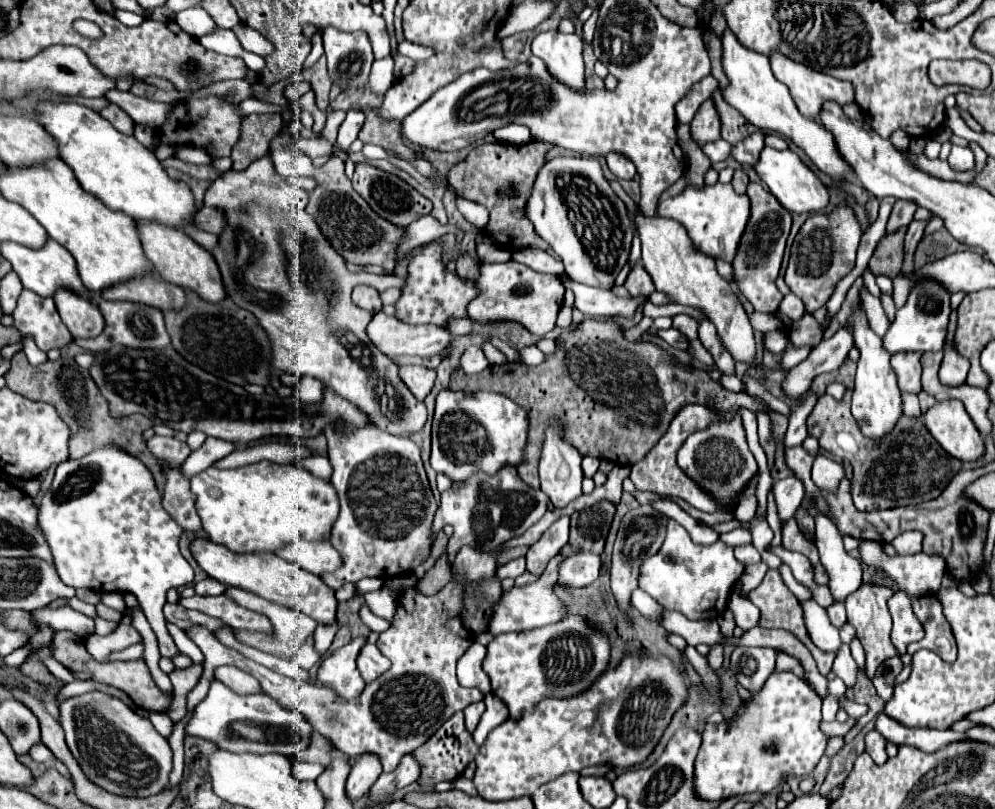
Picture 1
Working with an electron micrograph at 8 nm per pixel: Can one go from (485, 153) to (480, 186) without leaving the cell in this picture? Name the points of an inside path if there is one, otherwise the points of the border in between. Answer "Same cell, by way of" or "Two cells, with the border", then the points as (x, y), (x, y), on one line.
Same cell, by way of (476, 170)

